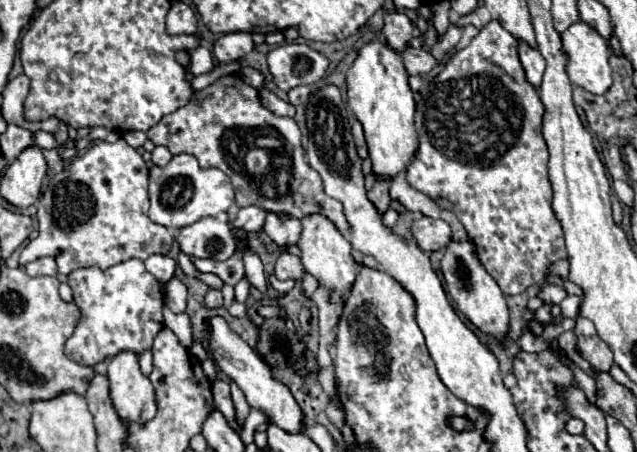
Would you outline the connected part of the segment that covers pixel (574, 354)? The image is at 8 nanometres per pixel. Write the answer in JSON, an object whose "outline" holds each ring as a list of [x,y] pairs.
{"outline":[[[564,331],[564,333],[558,337],[558,347],[560,347],[560,351],[562,351],[568,359],[572,359],[582,371],[586,371],[586,373],[592,375],[592,377],[598,377],[596,367],[594,367],[592,363],[588,363],[588,361],[580,355],[580,351],[578,351],[578,339],[576,339],[574,331]]]}

